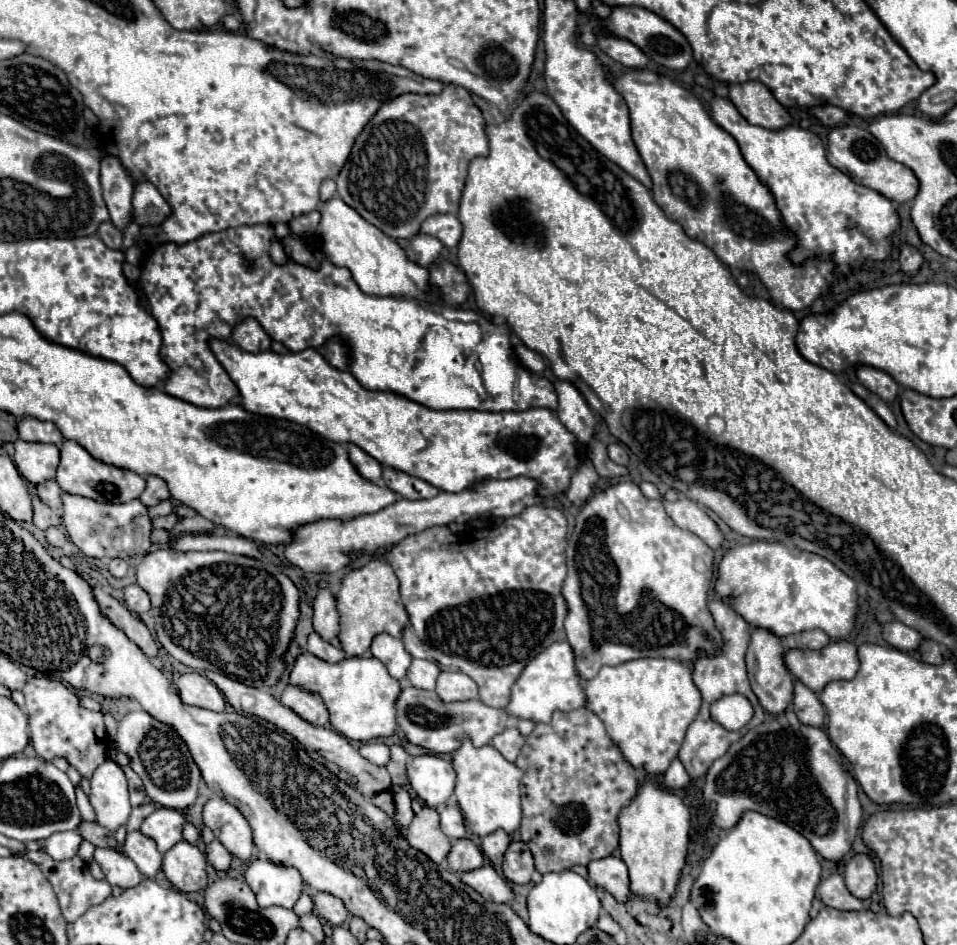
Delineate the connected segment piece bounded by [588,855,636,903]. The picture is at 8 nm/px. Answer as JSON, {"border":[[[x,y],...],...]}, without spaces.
{"border":[[[604,857],[588,863],[588,877],[598,885],[608,889],[608,893],[620,901],[626,903],[632,897],[636,897],[630,891],[630,879],[626,873],[626,863],[618,857]]]}

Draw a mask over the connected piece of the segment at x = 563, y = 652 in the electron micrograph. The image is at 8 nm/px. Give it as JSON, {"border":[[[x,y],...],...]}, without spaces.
{"border":[[[560,641],[550,645],[544,653],[540,653],[526,665],[526,669],[522,671],[522,675],[512,687],[512,697],[506,711],[518,719],[546,723],[550,721],[556,709],[570,711],[570,709],[580,709],[584,705],[586,705],[586,695],[582,687],[582,677],[578,677],[576,671],[574,649],[570,647],[568,641]]]}

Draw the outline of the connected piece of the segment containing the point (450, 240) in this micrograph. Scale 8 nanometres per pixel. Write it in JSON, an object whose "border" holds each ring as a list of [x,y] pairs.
{"border":[[[434,215],[426,219],[420,227],[420,233],[428,233],[440,239],[448,249],[456,247],[462,237],[462,223],[456,215]]]}

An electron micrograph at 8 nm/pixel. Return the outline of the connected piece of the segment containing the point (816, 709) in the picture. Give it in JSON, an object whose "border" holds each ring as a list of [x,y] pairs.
{"border":[[[798,679],[794,681],[792,709],[804,725],[820,727],[824,723],[824,707],[822,707],[818,695],[814,691],[806,689],[806,685],[802,685],[802,681],[798,681]]]}

